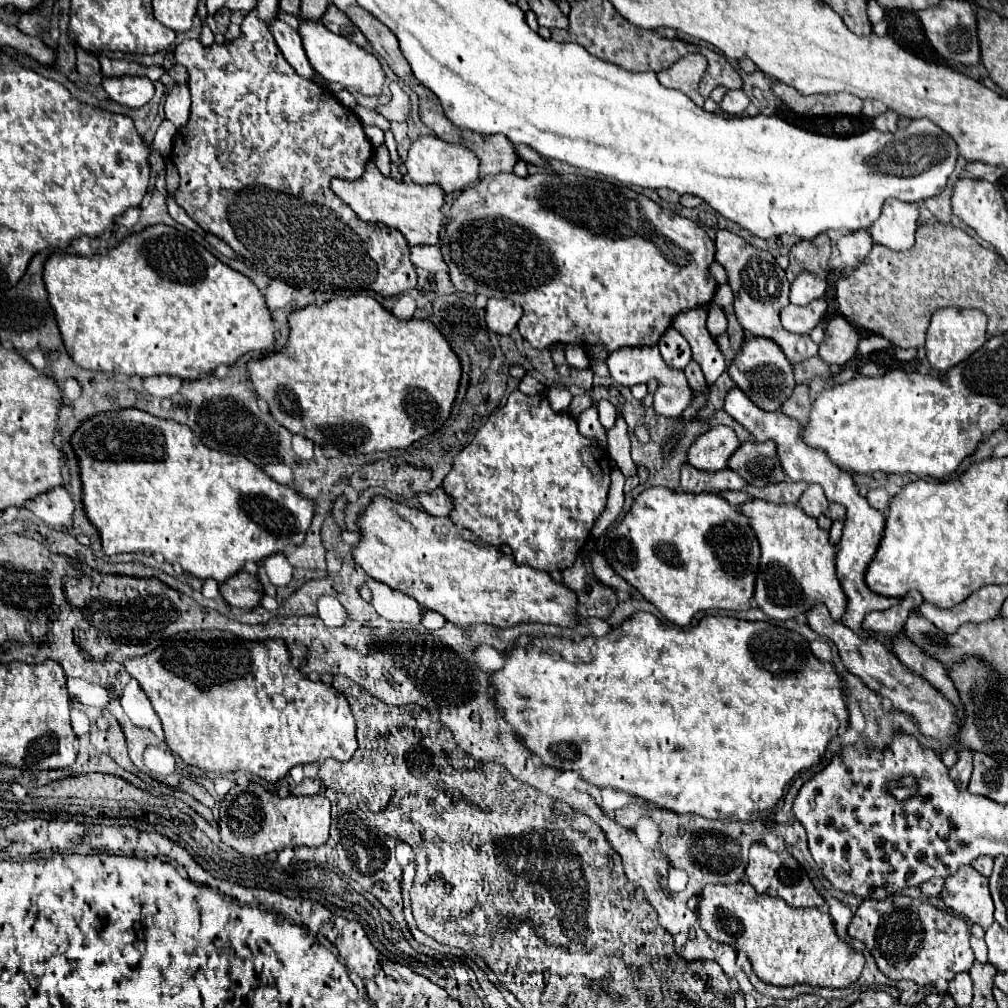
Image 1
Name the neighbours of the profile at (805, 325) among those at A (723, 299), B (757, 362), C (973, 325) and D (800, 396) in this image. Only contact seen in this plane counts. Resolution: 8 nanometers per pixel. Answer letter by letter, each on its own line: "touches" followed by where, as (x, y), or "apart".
A: apart
B: apart
C: apart
D: apart

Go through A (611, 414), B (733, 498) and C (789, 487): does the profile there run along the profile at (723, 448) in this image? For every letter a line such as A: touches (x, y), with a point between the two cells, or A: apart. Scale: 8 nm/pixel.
A: apart
B: apart
C: apart

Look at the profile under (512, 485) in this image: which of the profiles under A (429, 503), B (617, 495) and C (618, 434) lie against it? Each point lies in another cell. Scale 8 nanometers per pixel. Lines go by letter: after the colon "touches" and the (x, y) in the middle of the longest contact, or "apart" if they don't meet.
A: touches (450, 499)
B: touches (606, 499)
C: touches (609, 456)

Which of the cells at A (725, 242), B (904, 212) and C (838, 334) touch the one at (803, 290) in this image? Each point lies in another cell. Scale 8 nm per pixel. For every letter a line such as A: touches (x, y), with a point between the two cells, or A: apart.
A: touches (788, 293)
B: apart
C: apart

